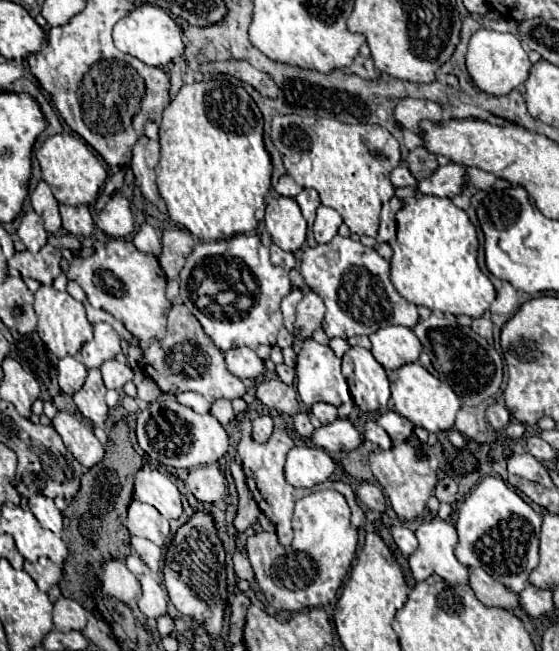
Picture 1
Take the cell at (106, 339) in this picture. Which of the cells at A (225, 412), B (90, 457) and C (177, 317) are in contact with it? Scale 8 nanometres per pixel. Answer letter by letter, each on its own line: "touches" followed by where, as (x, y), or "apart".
A: apart
B: apart
C: apart

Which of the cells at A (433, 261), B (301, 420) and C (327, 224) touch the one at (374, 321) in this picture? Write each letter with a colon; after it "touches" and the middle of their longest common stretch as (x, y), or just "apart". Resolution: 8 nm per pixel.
A: touches (396, 288)
B: apart
C: touches (329, 240)

